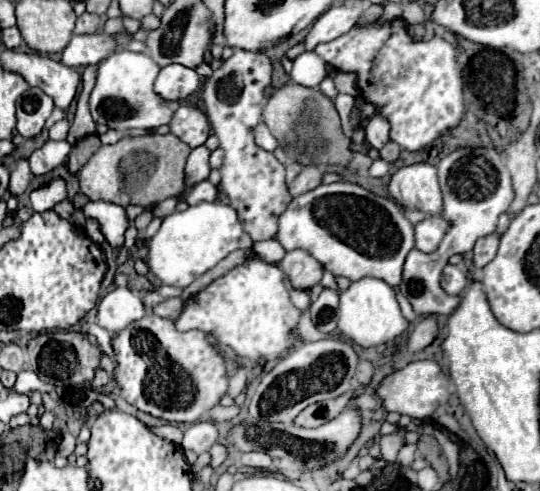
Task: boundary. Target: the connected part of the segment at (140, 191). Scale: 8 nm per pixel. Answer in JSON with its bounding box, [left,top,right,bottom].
[79,133,191,207]

